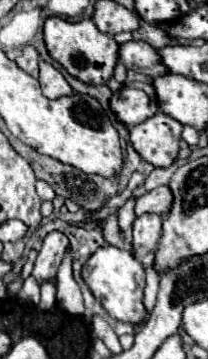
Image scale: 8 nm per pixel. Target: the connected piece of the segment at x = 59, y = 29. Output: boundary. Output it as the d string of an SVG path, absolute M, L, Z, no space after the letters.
M48 17L44 21L44 43L54 61L58 61L72 77L88 85L104 85L118 61L118 43L112 35L98 31L92 19L68 21L62 17Z

